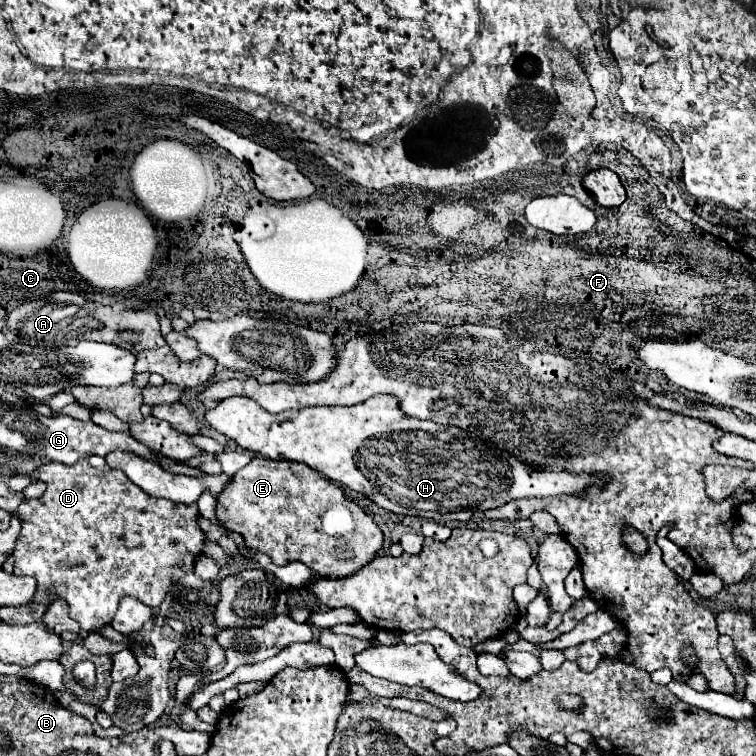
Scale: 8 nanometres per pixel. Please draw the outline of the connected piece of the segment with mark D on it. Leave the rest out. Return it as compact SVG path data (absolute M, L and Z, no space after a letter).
M87 460L83 462L75 462L71 466L63 466L61 462L49 462L49 464L43 464L39 466L39 480L43 480L47 484L47 490L43 494L43 498L37 498L37 500L23 500L17 508L17 516L21 520L21 532L19 532L19 538L17 538L17 544L15 544L15 550L13 550L13 556L15 556L15 573L17 575L33 576L37 580L37 586L39 590L35 592L35 598L33 602L39 602L39 604L47 604L49 602L49 592L53 588L53 592L61 598L67 600L69 604L69 612L73 614L71 618L87 632L93 632L105 624L111 622L113 614L117 612L117 606L119 606L119 598L123 596L133 596L133 598L139 598L143 604L151 606L151 608L157 608L167 590L187 572L193 570L193 564L195 564L195 558L201 556L203 552L203 542L205 542L205 534L201 532L199 528L199 510L197 510L197 504L191 504L191 506L183 506L183 504L175 504L171 500L155 500L151 498L149 494L143 494L143 490L139 490L137 486L133 486L133 482L121 472L121 470L113 470L109 466L103 466L103 468L93 468Z

